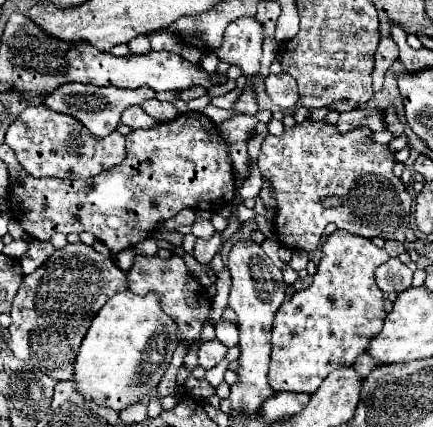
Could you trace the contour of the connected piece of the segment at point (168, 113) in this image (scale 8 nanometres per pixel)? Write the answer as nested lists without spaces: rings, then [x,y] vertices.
[[[149,99],[147,103],[143,101],[139,107],[145,109],[145,113],[149,113],[157,121],[169,121],[177,115],[177,109],[173,107],[173,103],[163,103],[163,101],[157,101],[157,99]]]

